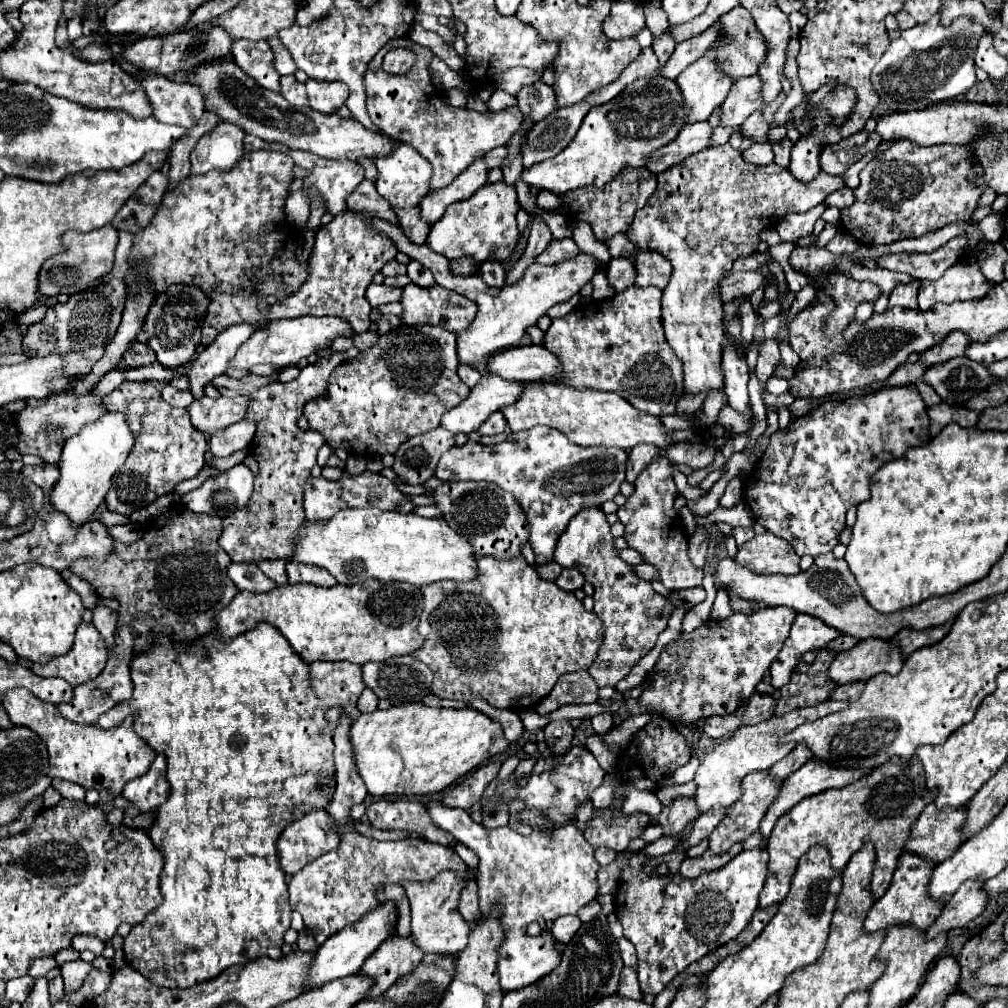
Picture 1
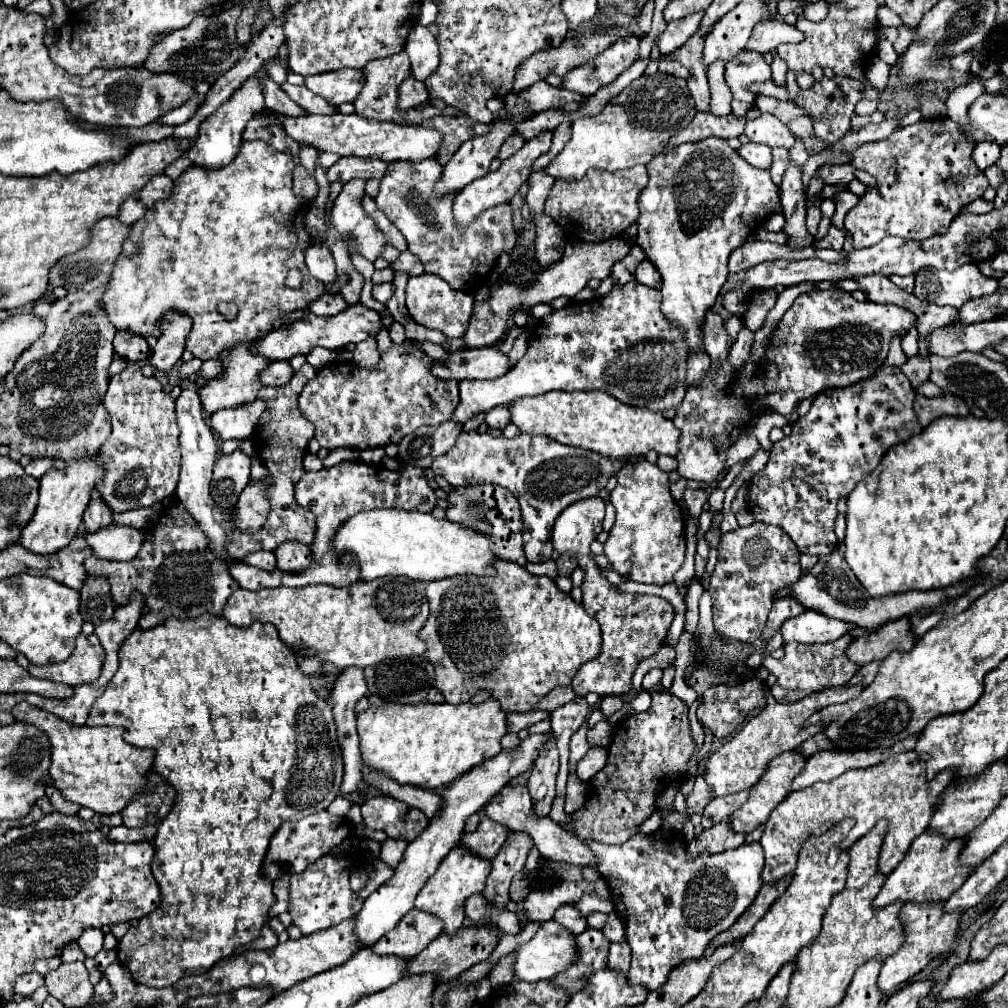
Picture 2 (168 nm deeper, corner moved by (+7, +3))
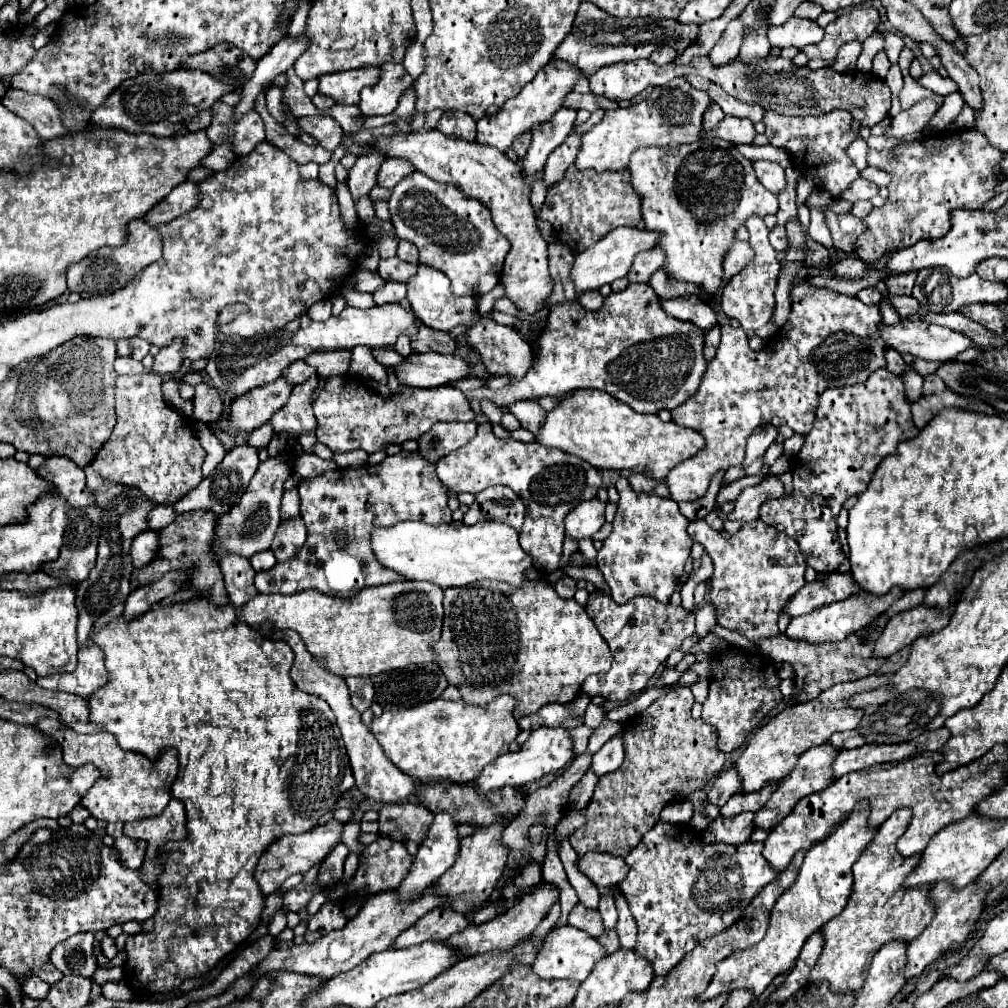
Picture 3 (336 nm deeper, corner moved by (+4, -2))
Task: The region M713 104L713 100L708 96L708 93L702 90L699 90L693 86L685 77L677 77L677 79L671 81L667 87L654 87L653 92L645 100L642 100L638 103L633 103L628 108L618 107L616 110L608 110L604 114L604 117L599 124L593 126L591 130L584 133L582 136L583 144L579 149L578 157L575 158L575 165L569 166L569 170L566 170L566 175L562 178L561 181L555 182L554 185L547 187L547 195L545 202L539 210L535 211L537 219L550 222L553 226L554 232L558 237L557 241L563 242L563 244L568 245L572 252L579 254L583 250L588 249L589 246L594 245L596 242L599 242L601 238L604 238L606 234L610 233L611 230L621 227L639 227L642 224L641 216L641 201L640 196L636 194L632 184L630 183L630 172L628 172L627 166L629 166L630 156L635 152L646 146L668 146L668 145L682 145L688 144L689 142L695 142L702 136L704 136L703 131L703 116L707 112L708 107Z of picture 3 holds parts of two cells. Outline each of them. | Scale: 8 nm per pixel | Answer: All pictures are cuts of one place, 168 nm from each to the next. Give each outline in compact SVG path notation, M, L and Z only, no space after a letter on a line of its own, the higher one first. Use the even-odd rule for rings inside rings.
M677 77L667 87L654 87L650 96L641 102L633 103L628 108L618 107L616 110L606 111L600 123L583 134L583 144L579 149L578 157L575 158L575 167L578 170L592 169L599 173L624 170L629 166L630 156L635 150L646 146L682 145L695 142L704 136L703 116L711 104L713 100L708 93L695 88L685 77Z
M575 165L569 166L561 181L547 187L545 202L535 214L537 219L550 222L557 241L568 245L575 254L599 242L615 228L639 227L643 221L640 196L630 183L628 169L599 173L578 170Z

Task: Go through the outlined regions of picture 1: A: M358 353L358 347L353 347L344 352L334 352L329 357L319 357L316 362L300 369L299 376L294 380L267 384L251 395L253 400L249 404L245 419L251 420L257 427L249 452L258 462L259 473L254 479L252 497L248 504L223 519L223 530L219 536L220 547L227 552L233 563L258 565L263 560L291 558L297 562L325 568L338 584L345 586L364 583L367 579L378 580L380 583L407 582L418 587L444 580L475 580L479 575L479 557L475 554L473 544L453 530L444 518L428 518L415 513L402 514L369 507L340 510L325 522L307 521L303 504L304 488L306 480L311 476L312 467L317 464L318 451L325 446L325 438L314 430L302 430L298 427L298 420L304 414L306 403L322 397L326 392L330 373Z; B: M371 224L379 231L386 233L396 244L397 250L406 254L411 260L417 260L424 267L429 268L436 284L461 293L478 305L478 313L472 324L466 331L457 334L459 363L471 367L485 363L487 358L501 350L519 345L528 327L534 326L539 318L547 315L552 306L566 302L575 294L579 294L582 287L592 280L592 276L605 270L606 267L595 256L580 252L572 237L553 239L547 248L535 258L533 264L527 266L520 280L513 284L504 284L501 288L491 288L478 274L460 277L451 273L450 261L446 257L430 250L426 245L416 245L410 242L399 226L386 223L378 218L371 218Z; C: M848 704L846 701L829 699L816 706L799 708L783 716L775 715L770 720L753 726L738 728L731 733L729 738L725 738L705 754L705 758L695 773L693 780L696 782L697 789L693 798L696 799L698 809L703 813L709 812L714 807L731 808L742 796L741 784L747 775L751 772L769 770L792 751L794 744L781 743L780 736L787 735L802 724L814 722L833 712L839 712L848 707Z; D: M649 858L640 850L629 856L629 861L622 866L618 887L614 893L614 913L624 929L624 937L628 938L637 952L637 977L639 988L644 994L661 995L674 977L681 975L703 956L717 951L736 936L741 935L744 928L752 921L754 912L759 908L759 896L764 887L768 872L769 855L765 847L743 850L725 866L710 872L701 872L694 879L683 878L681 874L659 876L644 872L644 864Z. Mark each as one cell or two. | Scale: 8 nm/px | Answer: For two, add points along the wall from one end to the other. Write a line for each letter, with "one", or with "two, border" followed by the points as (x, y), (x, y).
A: two, border (307, 521), (297, 533), (291, 557)
B: two, border (580, 253), (551, 264), (535, 261)
C: one
D: one

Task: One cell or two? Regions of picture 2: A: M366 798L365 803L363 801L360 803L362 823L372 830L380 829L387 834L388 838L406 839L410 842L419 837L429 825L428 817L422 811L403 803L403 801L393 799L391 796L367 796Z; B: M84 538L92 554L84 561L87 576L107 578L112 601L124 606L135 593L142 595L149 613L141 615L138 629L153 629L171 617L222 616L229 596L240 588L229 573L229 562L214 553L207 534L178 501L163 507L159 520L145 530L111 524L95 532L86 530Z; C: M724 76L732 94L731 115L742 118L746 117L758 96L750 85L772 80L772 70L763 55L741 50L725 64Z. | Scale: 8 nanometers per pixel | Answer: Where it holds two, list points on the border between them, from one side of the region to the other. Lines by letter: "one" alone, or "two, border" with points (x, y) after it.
A: one
B: two, border (144, 530), (139, 550), (129, 560), (111, 560), (92, 555)
C: one

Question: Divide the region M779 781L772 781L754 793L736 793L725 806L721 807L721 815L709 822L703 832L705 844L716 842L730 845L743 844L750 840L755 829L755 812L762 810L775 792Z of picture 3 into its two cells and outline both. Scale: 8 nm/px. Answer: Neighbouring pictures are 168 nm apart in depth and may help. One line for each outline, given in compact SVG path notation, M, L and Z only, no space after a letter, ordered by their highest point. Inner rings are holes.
M779 781L769 782L769 784L762 786L760 790L754 793L739 792L734 794L725 806L721 807L721 817L733 818L738 814L742 814L742 812L759 812L770 800L778 783Z
M742 812L733 818L723 818L719 815L715 820L709 822L708 828L703 832L705 844L716 842L730 845L743 844L750 840L753 830L755 813Z

